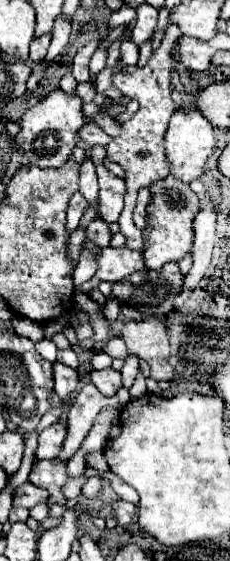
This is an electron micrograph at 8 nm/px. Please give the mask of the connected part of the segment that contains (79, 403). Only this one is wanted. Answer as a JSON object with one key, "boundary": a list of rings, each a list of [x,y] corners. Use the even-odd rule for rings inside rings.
{"boundary":[[[86,383],[80,391],[72,393],[72,401],[68,405],[68,435],[60,459],[68,461],[74,455],[74,451],[82,445],[84,437],[90,433],[94,419],[104,407],[122,409],[129,402],[130,394],[124,387],[111,398],[104,397],[92,383]]]}

